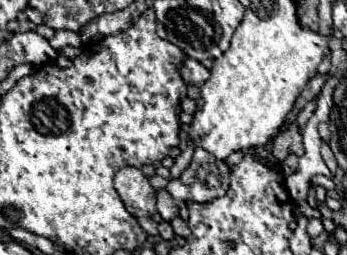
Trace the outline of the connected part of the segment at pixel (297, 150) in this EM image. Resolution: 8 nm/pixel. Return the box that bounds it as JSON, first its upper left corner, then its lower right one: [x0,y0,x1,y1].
[273,122,305,162]

